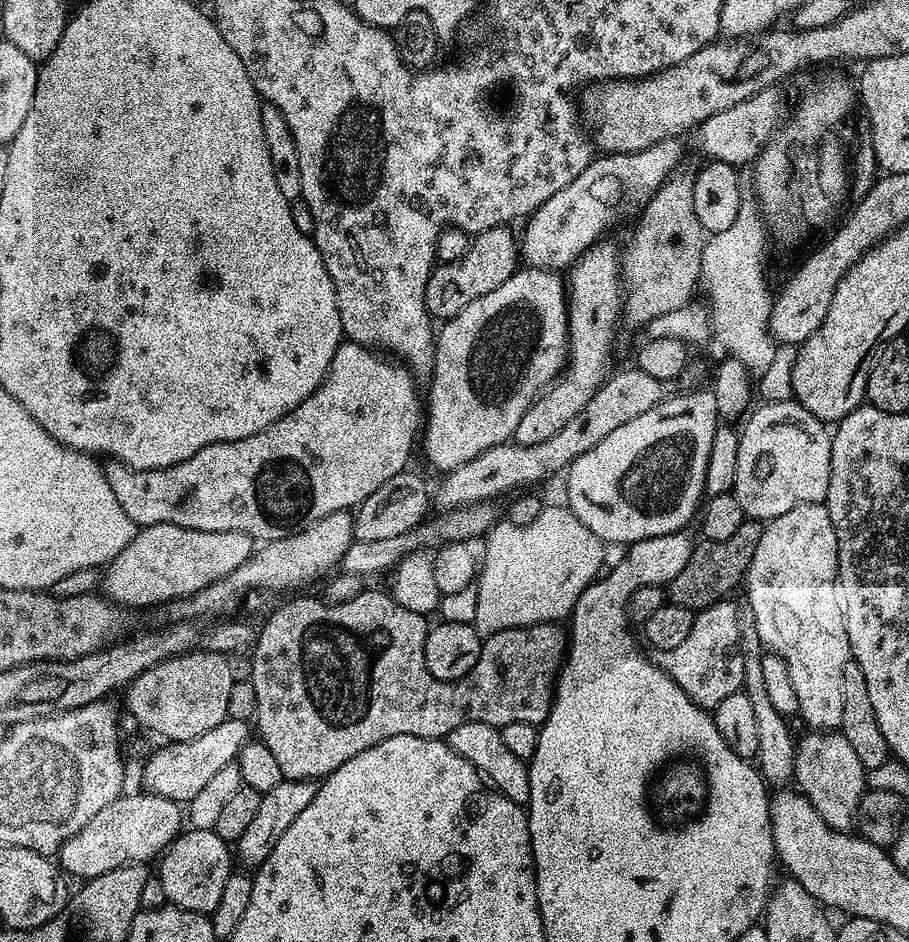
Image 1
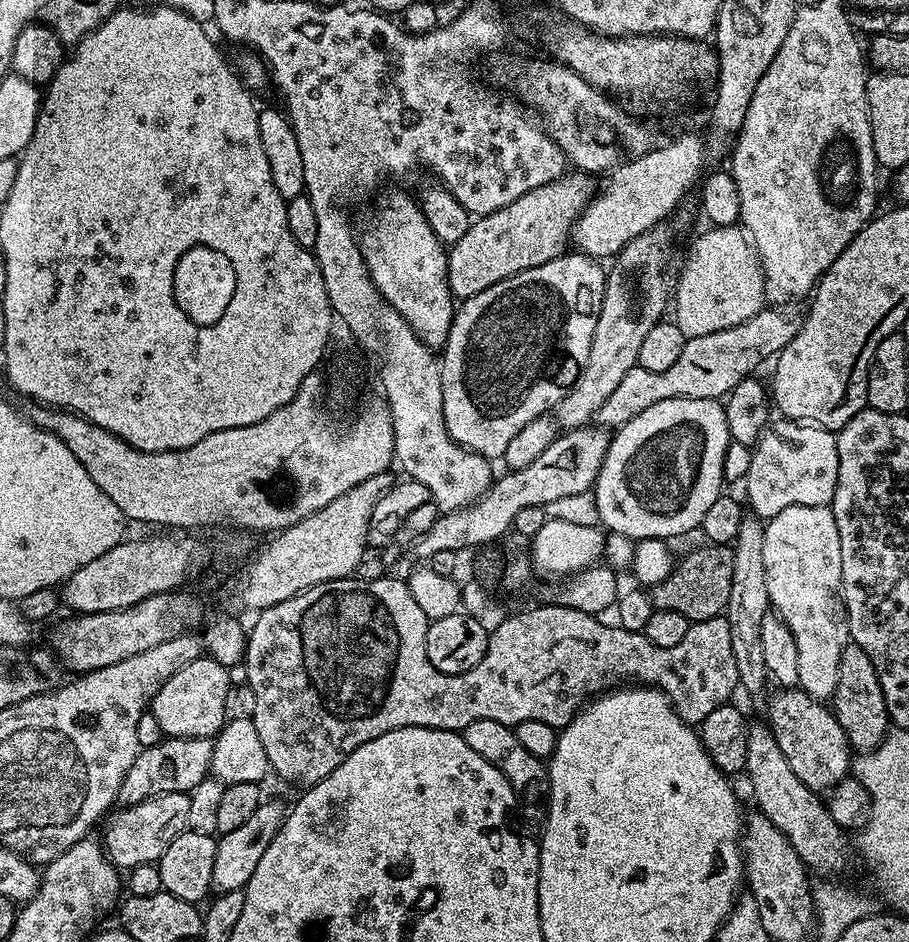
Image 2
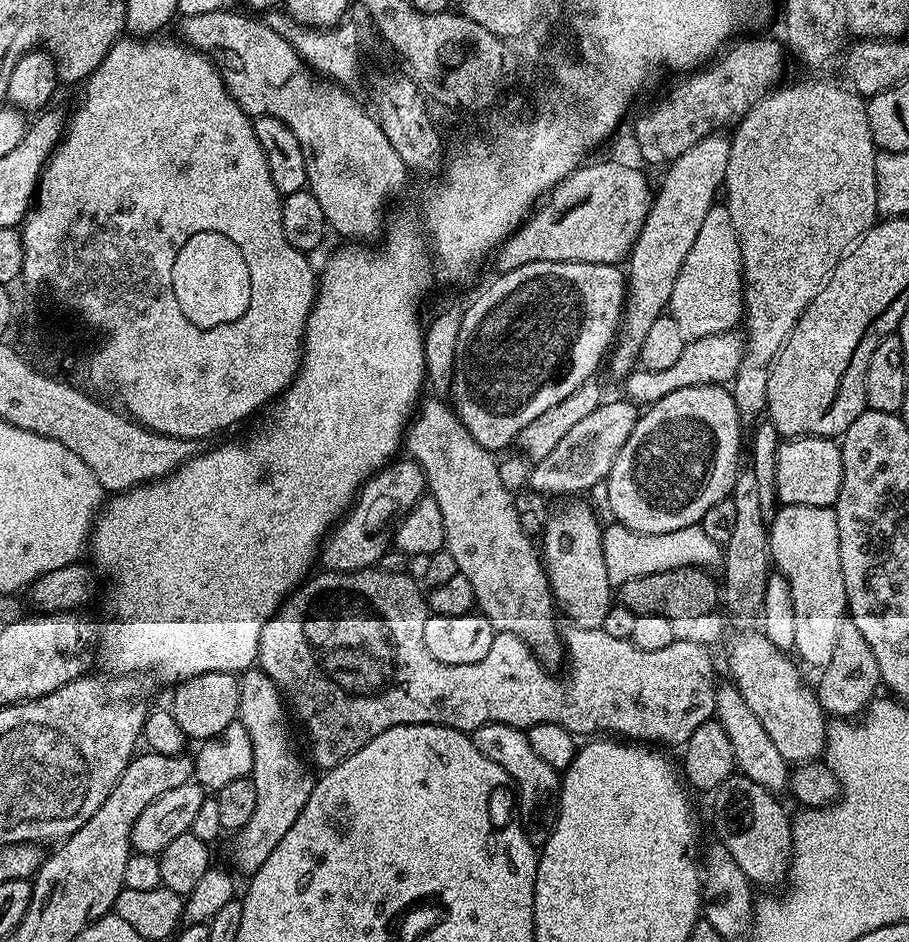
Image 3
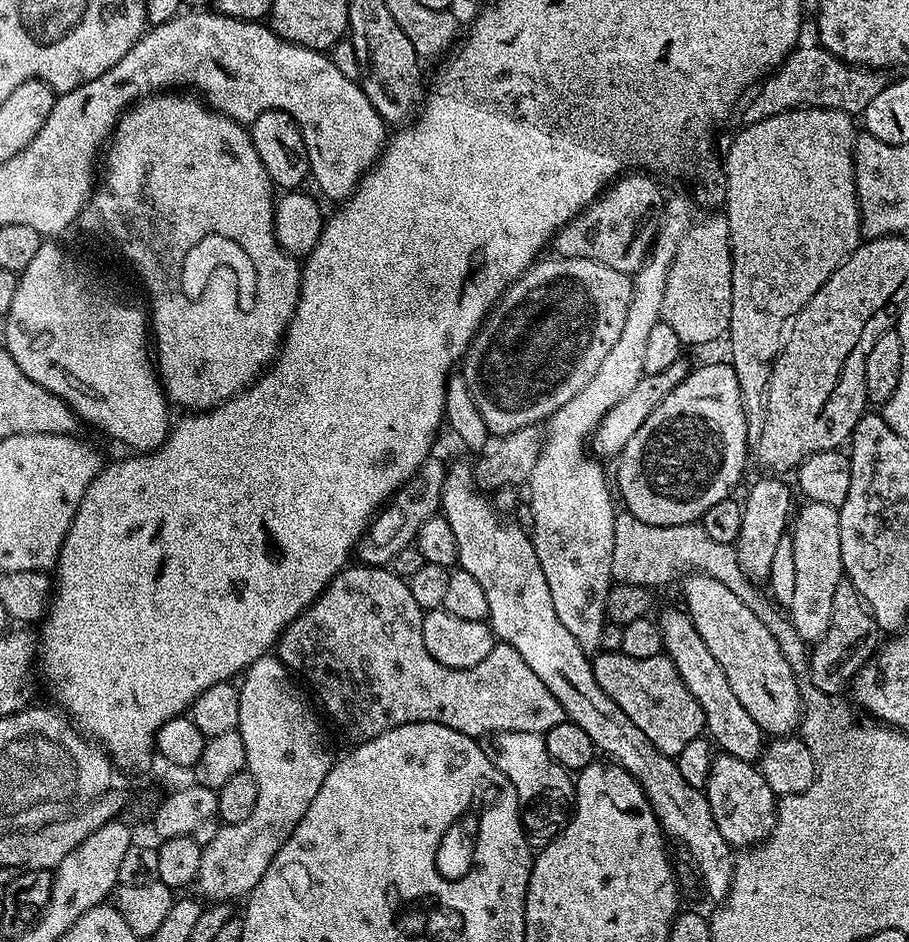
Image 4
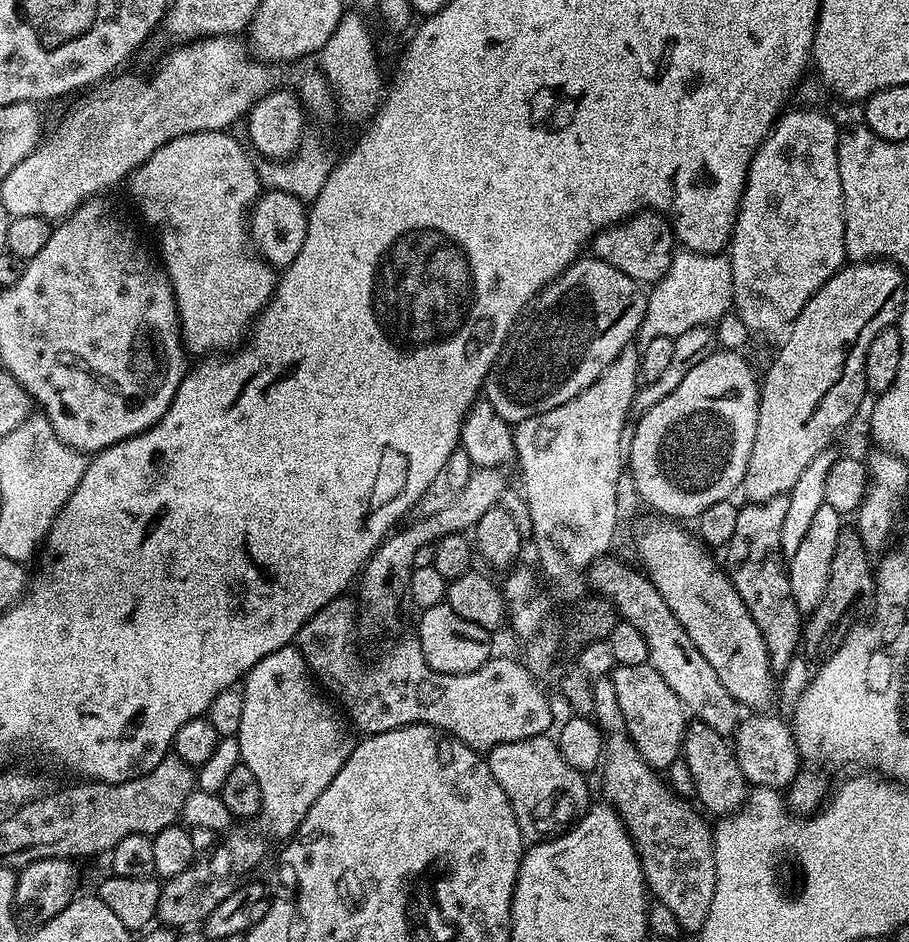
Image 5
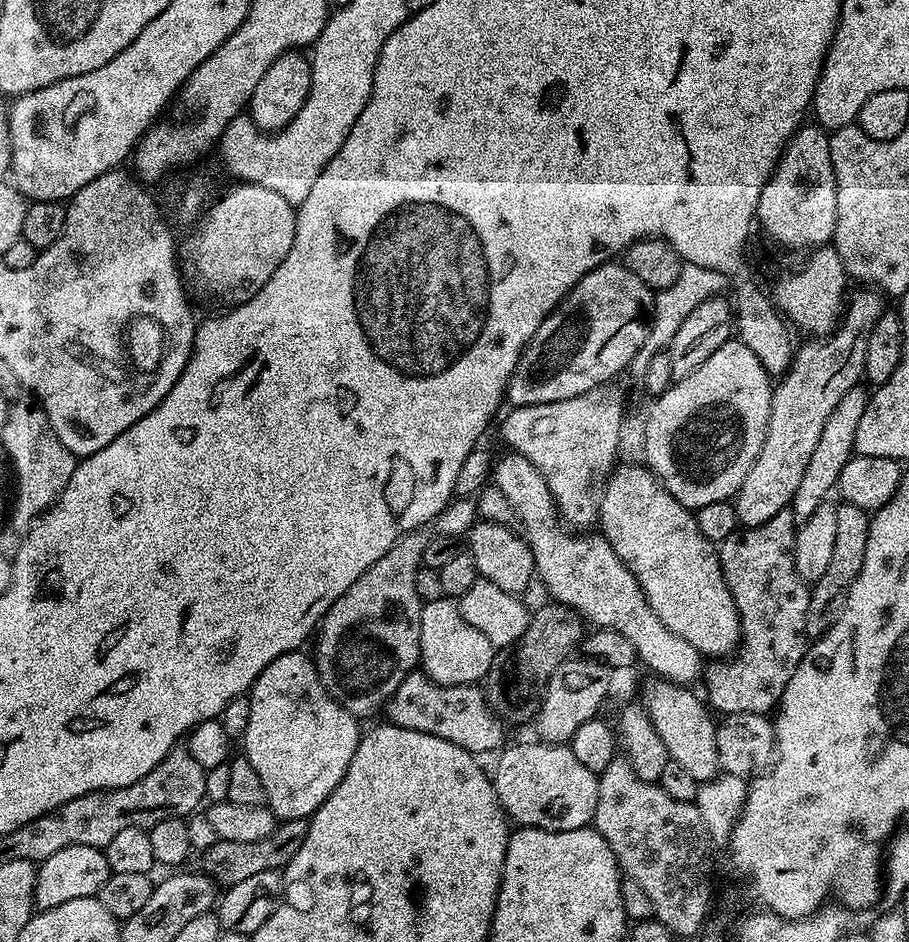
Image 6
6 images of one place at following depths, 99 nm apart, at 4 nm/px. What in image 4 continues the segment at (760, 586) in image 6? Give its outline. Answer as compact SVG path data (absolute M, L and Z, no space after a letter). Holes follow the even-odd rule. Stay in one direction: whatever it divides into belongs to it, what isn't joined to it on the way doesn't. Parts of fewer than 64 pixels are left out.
M772 474L765 477L765 480L754 481L748 497L743 497L742 528L738 530L738 538L734 545L742 574L757 586L767 581L770 562L774 559L774 550L778 550L778 542L789 531L790 517L794 512L792 492L780 481L783 479Z

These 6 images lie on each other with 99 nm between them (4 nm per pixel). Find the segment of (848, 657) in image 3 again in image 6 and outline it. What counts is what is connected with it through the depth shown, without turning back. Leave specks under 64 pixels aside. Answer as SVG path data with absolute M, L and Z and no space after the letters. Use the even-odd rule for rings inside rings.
M843 502L836 504L836 513L838 514L836 536L830 563L826 566L826 574L822 574L822 578L818 578L810 588L810 606L806 610L806 630L804 631L809 638L823 636L830 623L830 613L834 605L848 591L854 578L858 578L862 570L862 558L866 558L869 513L862 511L858 506Z

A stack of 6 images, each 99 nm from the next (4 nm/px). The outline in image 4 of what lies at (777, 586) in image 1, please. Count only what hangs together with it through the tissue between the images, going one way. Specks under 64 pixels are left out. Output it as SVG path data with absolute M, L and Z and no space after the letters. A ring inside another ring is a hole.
M805 503L805 508L795 513L790 524L794 548L794 602L790 609L796 632L807 642L824 637L830 626L830 609L834 590L842 582L842 538L840 537L840 513L834 506Z

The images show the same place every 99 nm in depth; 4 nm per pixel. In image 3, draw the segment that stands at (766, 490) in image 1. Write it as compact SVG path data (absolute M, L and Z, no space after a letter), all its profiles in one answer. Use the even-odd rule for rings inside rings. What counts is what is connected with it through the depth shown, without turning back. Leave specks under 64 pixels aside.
M797 436L783 441L776 455L776 499L781 505L835 505L842 486L842 454L840 444L826 436Z

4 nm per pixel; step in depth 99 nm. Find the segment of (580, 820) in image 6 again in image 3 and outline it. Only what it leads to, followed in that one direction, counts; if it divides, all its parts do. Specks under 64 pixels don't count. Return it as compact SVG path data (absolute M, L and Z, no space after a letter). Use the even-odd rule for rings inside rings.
M487 724L478 726L470 735L474 746L478 746L478 750L486 754L490 762L502 766L502 770L510 774L515 791L520 791L518 819L526 835L536 842L548 840L556 825L556 818L560 815L561 777L556 769L546 766L546 762L542 762L542 758L534 754L527 731L523 728L511 728L505 724Z

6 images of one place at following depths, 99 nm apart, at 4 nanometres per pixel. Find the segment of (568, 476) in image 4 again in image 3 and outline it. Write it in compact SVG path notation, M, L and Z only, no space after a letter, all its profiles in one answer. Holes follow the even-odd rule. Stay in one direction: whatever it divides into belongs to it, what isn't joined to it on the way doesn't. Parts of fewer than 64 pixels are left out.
M713 134L702 138L702 142L690 146L682 158L673 160L667 165L664 182L655 189L652 205L646 214L646 222L642 222L642 230L634 242L626 265L626 305L622 311L622 335L618 343L611 349L612 372L619 378L627 377L628 373L637 367L640 351L642 350L642 338L650 331L650 325L658 322L660 316L665 315L670 294L674 294L674 282L678 279L678 270L682 270L682 262L686 262L686 254L690 254L690 246L694 246L694 238L698 238L698 230L710 214L712 205L717 203L719 193L724 186L726 178L726 162L730 162L731 139L724 134ZM572 504L561 516L547 517L543 529L542 563L548 574L548 582L552 589L552 599L578 628L603 628L604 619L614 603L614 587L607 580L606 563L603 558L602 525L594 515L591 507L583 508L580 504Z

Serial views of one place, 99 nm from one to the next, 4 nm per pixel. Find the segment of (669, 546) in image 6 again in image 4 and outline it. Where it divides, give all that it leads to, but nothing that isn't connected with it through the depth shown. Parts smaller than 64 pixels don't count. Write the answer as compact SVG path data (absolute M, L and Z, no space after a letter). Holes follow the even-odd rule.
M701 574L685 575L683 580L685 600L683 603L686 605L688 616L694 622L702 642L706 642L706 650L710 650L714 658L718 658L718 666L722 666L726 682L730 682L730 687L738 697L738 702L742 702L746 714L750 714L750 718L758 722L761 732L769 737L779 738L795 733L800 719L800 685L798 676L792 673L792 668L788 665L779 642L776 641L777 633L768 630L758 616L722 582Z

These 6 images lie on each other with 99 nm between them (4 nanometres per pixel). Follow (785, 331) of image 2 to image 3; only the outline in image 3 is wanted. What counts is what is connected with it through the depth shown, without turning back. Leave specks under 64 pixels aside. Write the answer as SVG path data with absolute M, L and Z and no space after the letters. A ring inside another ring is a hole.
M736 330L722 334L710 334L706 338L687 341L682 355L678 357L678 362L674 362L674 366L653 372L643 370L629 372L623 381L623 384L625 383L623 395L637 406L651 406L657 404L662 398L674 394L674 390L682 390L690 386L702 386L703 384L727 385L735 380L738 366L742 362L745 351L745 337Z

